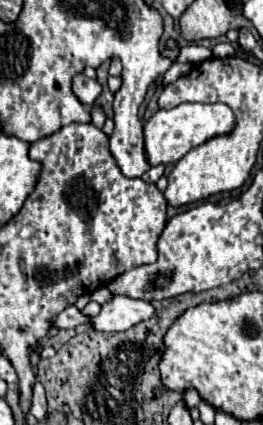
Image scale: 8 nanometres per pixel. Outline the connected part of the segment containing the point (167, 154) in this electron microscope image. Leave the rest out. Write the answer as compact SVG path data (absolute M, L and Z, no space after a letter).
M179 104L169 110L155 112L145 122L145 152L151 166L157 164L175 164L181 160L189 150L205 144L211 138L231 134L235 128L233 110L225 104Z

